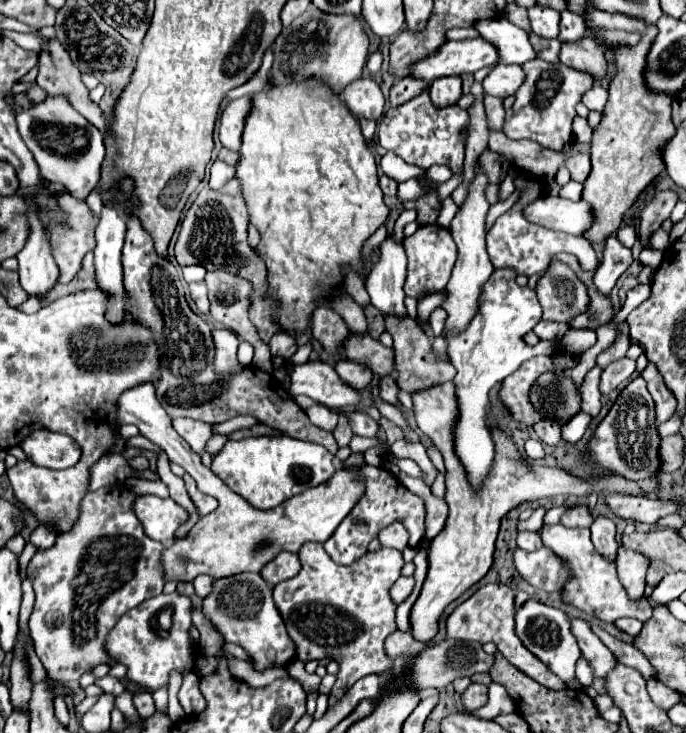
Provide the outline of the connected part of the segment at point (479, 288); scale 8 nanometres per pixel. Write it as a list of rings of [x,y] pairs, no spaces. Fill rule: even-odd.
[[[479,168],[475,172],[477,172],[477,176],[475,176],[473,184],[469,186],[467,202],[457,210],[457,214],[451,222],[451,228],[449,228],[453,240],[459,248],[459,258],[457,258],[453,274],[447,282],[449,294],[447,294],[447,300],[443,304],[443,308],[447,312],[445,326],[443,326],[443,332],[441,332],[443,338],[457,336],[467,328],[467,324],[473,320],[473,316],[479,310],[479,296],[483,292],[483,284],[493,274],[493,264],[489,260],[489,254],[485,252],[485,216],[487,216],[487,210],[489,210],[489,202],[485,200],[485,188],[487,188],[489,180]]]

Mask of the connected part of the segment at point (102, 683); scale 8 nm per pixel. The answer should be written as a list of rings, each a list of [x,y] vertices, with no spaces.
[[[111,676],[99,678],[99,680],[95,680],[95,684],[97,684],[105,694],[111,694],[111,696],[119,696],[119,694],[125,690],[125,686],[121,684],[121,680],[119,680],[119,678],[111,678]]]

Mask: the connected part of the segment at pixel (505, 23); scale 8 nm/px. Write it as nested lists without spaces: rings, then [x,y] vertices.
[[[497,16],[489,20],[477,20],[473,26],[479,36],[497,46],[501,60],[497,64],[525,64],[533,60],[537,54],[529,44],[529,34],[517,26],[513,26],[507,18]]]

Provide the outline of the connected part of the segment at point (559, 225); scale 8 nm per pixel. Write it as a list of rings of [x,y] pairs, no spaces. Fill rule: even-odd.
[[[541,196],[541,200],[535,200],[529,204],[529,208],[525,208],[525,216],[545,228],[569,232],[575,236],[585,234],[595,220],[593,208],[585,200],[573,202],[561,196]]]

